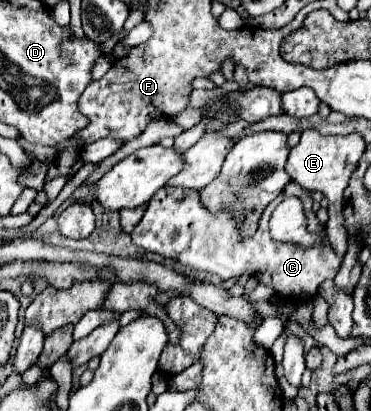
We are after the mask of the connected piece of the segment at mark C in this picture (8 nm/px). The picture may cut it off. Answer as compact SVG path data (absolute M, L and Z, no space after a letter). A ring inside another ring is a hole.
M290 181L284 187L284 193L280 193L262 213L258 231L250 239L240 239L238 233L234 233L236 227L232 223L232 217L224 213L212 215L208 209L202 207L198 201L198 191L190 189L176 189L176 187L162 187L154 197L148 201L148 207L144 211L144 217L140 219L140 225L134 227L130 233L136 247L142 247L146 251L158 253L162 257L170 257L180 261L186 267L202 267L198 271L208 271L222 275L222 279L240 277L242 273L250 271L254 277L260 279L260 283L274 287L274 291L284 299L312 299L318 293L318 287L326 279L334 279L342 259L334 253L329 241L326 241L325 225L318 221L316 213L312 211L312 197L310 191L302 189L298 183ZM286 197L298 197L304 203L304 213L308 219L308 231L320 233L322 239L314 243L312 247L302 247L296 243L282 243L272 241L268 233L268 219L272 211L280 205Z

